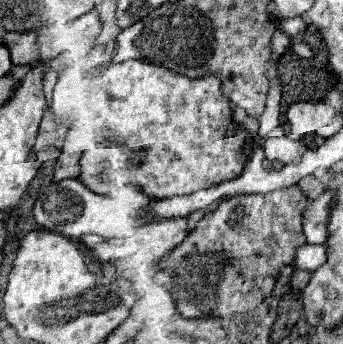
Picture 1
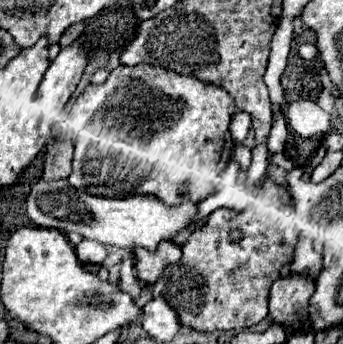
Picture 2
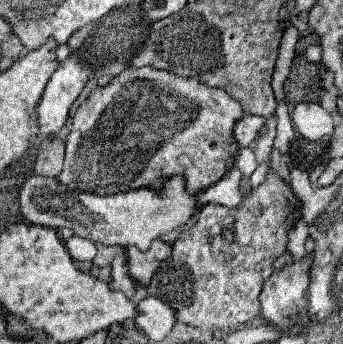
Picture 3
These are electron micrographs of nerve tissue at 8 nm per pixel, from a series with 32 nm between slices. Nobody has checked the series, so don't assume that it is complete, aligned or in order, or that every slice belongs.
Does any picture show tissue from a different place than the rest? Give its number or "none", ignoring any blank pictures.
none

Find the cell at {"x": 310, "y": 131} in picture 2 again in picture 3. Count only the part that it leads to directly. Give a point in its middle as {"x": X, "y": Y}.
{"x": 311, "y": 119}

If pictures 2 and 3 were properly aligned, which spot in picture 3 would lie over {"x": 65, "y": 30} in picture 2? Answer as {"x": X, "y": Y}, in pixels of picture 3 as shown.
{"x": 72, "y": 34}

